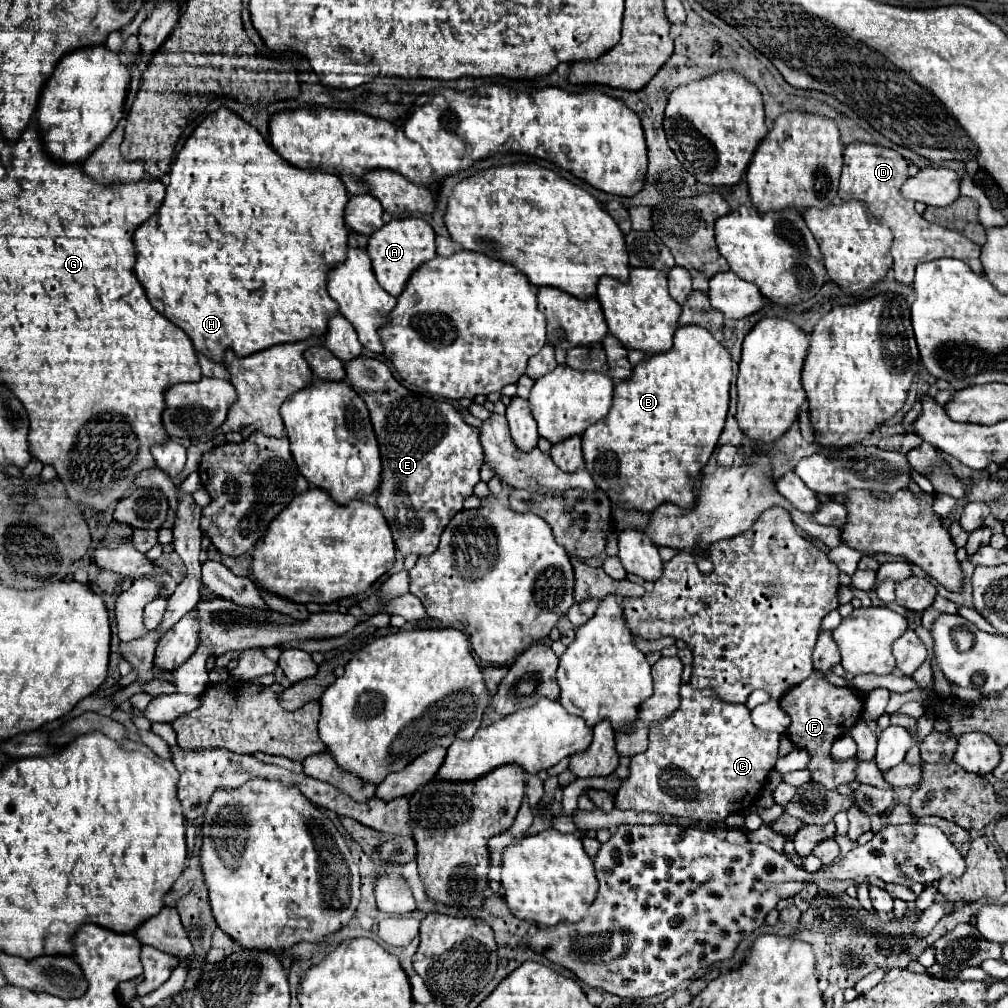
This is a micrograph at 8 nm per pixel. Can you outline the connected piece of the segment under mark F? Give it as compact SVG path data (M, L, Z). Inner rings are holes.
M811 675L801 685L789 689L789 693L785 693L785 697L779 699L779 703L781 703L781 709L785 709L785 713L791 717L791 725L787 729L789 739L793 741L793 745L803 747L811 753L811 761L807 767L813 771L813 781L819 781L827 789L835 789L837 785L855 781L857 759L831 761L829 751L831 751L831 743L837 737L847 735L851 731L851 727L859 721L861 711L863 711L861 693L847 689L847 687L835 687L829 681L823 681L815 675Z

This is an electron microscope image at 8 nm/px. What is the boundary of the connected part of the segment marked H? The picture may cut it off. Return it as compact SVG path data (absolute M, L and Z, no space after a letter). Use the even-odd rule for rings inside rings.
M221 107L209 113L195 127L191 137L185 141L183 149L175 157L169 171L169 179L171 181L167 185L167 193L161 207L157 209L153 217L149 217L133 233L133 245L137 253L135 273L151 305L189 335L195 351L221 363L225 349L233 349L237 357L247 357L251 353L273 347L277 343L303 341L311 335L323 337L327 331L329 315L335 315L339 311L337 303L327 293L327 271L331 265L347 257L347 227L343 223L343 209L349 199L347 199L345 185L339 181L339 177L325 171L307 171L307 169L297 169L289 165L277 151L273 151L273 147L257 133L257 129L253 129L247 121L243 121L231 109Z

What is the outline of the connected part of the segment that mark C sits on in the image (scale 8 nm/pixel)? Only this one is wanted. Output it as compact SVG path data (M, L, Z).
M683 683L679 699L679 707L669 717L651 723L647 751L631 757L629 777L621 781L621 787L615 793L615 809L689 817L707 825L721 823L731 813L747 811L757 801L769 769L773 769L779 759L779 735L759 731L751 723L745 705L725 705L725 701L717 701L717 693L709 687L693 689L689 683Z

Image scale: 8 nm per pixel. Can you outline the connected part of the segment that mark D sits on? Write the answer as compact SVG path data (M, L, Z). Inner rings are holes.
M849 143L845 147L845 161L843 161L843 173L841 173L841 183L839 183L839 197L843 201L859 199L865 201L871 213L889 225L893 231L893 245L891 245L891 255L893 255L893 273L895 279L909 285L913 281L915 267L923 261L933 261L937 257L955 257L965 261L975 273L981 273L981 261L979 261L979 245L969 241L965 235L943 229L941 225L929 223L919 215L913 207L913 201L907 201L901 197L901 185L909 179L907 173L909 163L895 153L889 147L881 145L869 145L869 143Z

